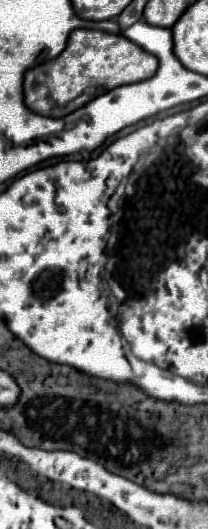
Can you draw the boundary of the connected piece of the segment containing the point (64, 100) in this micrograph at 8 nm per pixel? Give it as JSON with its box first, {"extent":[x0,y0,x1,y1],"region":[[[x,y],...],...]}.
{"extent":[24,28,156,118],"region":[[[80,28],[70,34],[68,46],[60,56],[24,74],[24,102],[34,114],[62,118],[116,86],[134,84],[154,76],[156,68],[156,56],[148,54],[122,34]]]}

